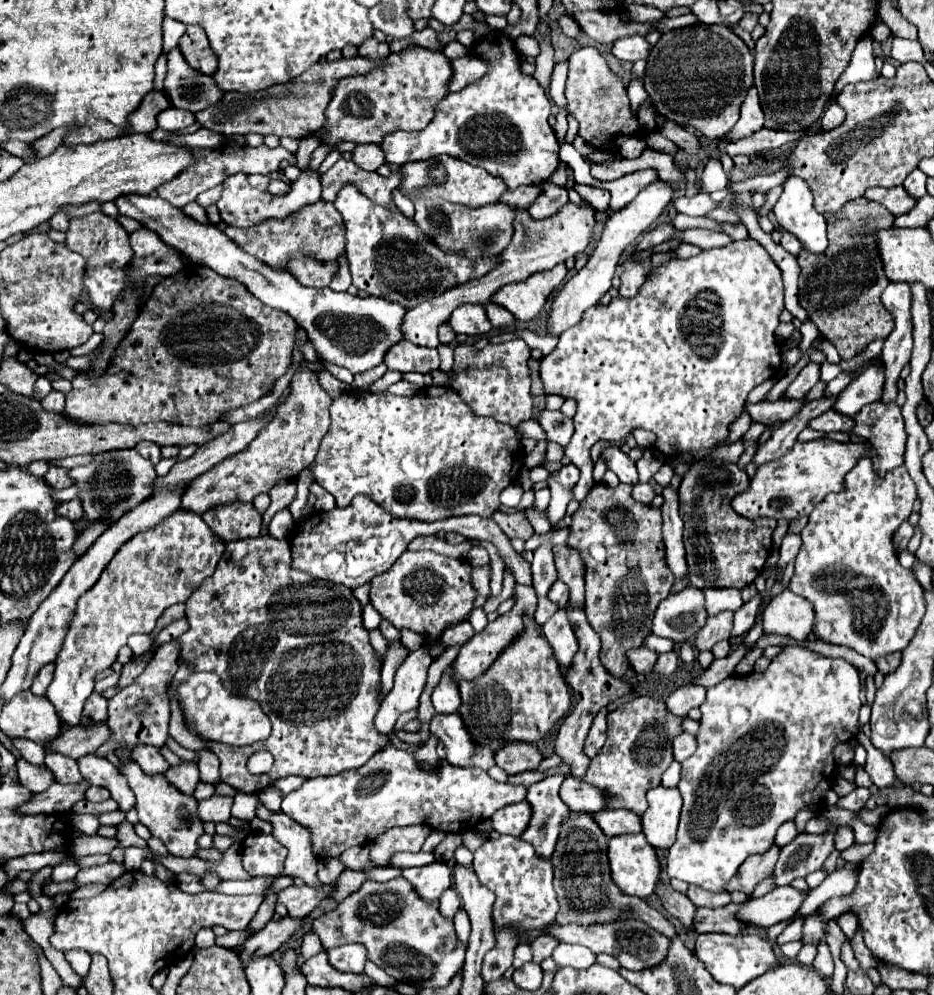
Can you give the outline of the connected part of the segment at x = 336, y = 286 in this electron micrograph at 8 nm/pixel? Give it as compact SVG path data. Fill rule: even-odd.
M339 260L339 270L337 270L337 276L333 276L333 280L329 287L335 292L347 291L347 288L351 286L351 274L349 274L349 266L345 260Z

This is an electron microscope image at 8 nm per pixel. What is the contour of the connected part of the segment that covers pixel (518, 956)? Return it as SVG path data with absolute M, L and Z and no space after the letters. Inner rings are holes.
M519 944L515 948L515 954L513 954L513 968L519 968L521 964L527 964L531 960L531 950L529 950L529 944Z

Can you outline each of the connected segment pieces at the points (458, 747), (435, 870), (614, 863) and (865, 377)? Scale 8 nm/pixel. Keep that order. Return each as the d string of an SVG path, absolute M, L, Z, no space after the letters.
M435 714L431 720L431 732L445 744L447 762L463 768L495 766L495 754L489 746L479 746L467 730L461 714Z
M439 860L417 868L405 868L401 876L415 888L419 898L429 904L439 902L441 894L451 888L451 868Z
M645 834L613 836L609 840L609 866L615 884L637 898L647 898L661 874L657 850L647 842Z
M873 360L839 394L835 410L847 416L855 416L857 412L861 412L863 406L879 402L883 398L883 388L885 388L885 366L881 360Z

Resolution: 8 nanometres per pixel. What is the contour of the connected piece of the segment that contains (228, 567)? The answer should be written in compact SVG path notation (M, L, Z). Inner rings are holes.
M261 534L261 538L229 542L213 576L185 602L185 616L191 628L175 640L181 644L179 662L193 666L193 672L215 672L229 692L259 702L273 724L273 736L241 748L201 738L221 760L221 780L249 794L265 790L275 780L291 774L315 778L361 768L373 754L391 744L391 738L381 734L373 724L381 708L381 660L363 626L359 600L341 584L291 570L289 562L289 540L275 540L269 534ZM261 750L271 752L275 762L267 774L255 778L247 770L247 760Z

